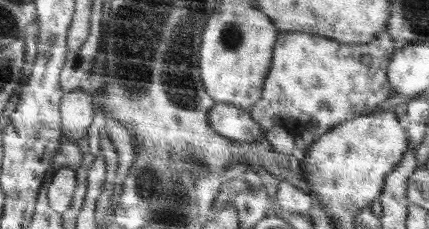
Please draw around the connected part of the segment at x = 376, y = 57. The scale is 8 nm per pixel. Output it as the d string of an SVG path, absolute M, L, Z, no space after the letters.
M281 32L273 50L273 66L264 82L263 98L251 109L247 109L264 132L271 133L275 128L283 128L291 134L311 132L316 138L329 133L333 127L371 112L377 104L389 98L391 86L387 82L387 64L393 58L395 47L392 36L387 32L377 33L371 42L342 43L324 35L311 32Z

